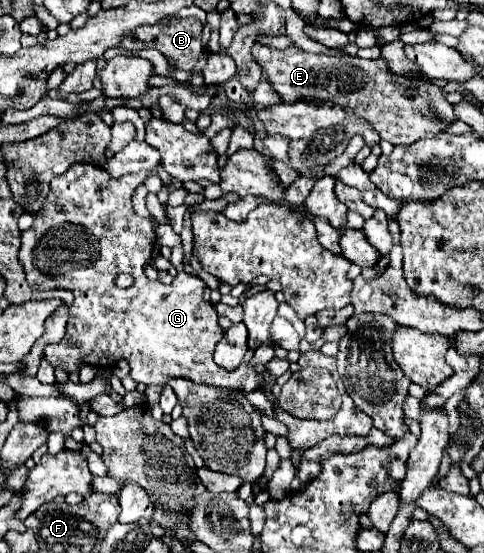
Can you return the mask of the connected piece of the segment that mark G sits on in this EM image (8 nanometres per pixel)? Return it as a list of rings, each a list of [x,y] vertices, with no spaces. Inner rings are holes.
[[[78,162],[70,166],[66,174],[60,174],[50,182],[50,194],[46,196],[44,208],[34,214],[34,226],[22,232],[18,258],[22,260],[22,268],[26,272],[26,282],[30,284],[30,288],[66,288],[74,292],[66,336],[58,344],[46,346],[48,362],[52,366],[62,366],[66,372],[72,372],[84,364],[106,368],[126,358],[130,362],[130,376],[146,386],[164,386],[170,378],[186,378],[196,384],[218,388],[236,388],[244,392],[262,390],[266,384],[264,376],[258,374],[252,364],[243,362],[236,370],[222,370],[214,364],[212,352],[220,342],[222,328],[218,324],[214,306],[202,300],[206,284],[198,276],[179,271],[169,285],[150,282],[146,278],[144,266],[150,262],[156,234],[152,230],[152,224],[134,212],[132,194],[143,184],[147,175],[146,170],[141,170],[122,178],[110,178],[106,182],[106,170],[94,166],[92,162]],[[122,272],[134,278],[132,286],[116,286],[116,276]]]

